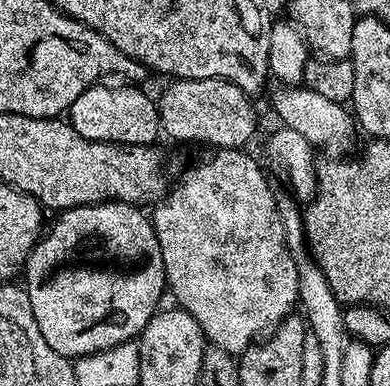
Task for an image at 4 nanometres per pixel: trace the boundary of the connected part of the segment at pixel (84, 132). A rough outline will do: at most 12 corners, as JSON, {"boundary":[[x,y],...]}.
{"boundary":[[95,84],[70,105],[80,136],[119,146],[160,138],[158,104],[137,85]]}

